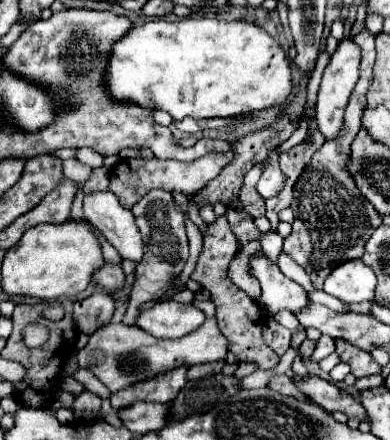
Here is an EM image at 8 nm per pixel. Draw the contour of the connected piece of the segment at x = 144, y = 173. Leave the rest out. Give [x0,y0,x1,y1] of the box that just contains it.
[110,151,234,209]

